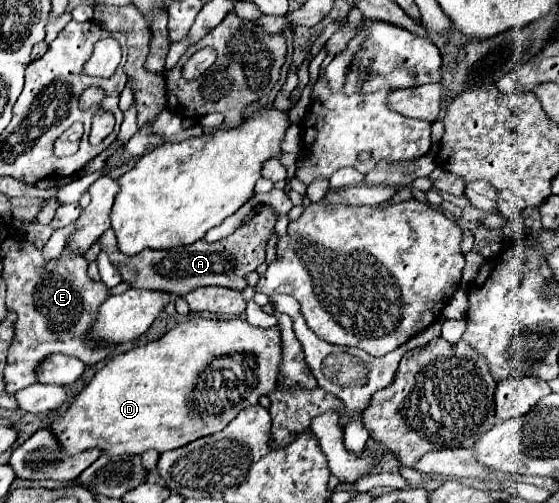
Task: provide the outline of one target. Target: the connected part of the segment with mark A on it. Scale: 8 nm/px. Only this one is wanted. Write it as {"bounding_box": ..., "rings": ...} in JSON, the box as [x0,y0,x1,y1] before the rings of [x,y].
{"bounding_box":[99,206,275,296],"rings":[[[259,206],[251,222],[239,226],[231,236],[221,238],[213,244],[207,244],[205,240],[197,240],[195,244],[189,244],[183,248],[143,250],[141,254],[127,256],[119,252],[117,240],[111,228],[101,234],[99,244],[101,244],[101,250],[107,252],[117,272],[121,274],[123,282],[127,282],[131,288],[147,288],[147,290],[169,292],[175,296],[185,296],[187,292],[199,286],[225,286],[231,290],[243,290],[247,286],[245,276],[257,270],[257,266],[265,262],[265,246],[273,232],[273,226],[275,226],[273,208]]]}

